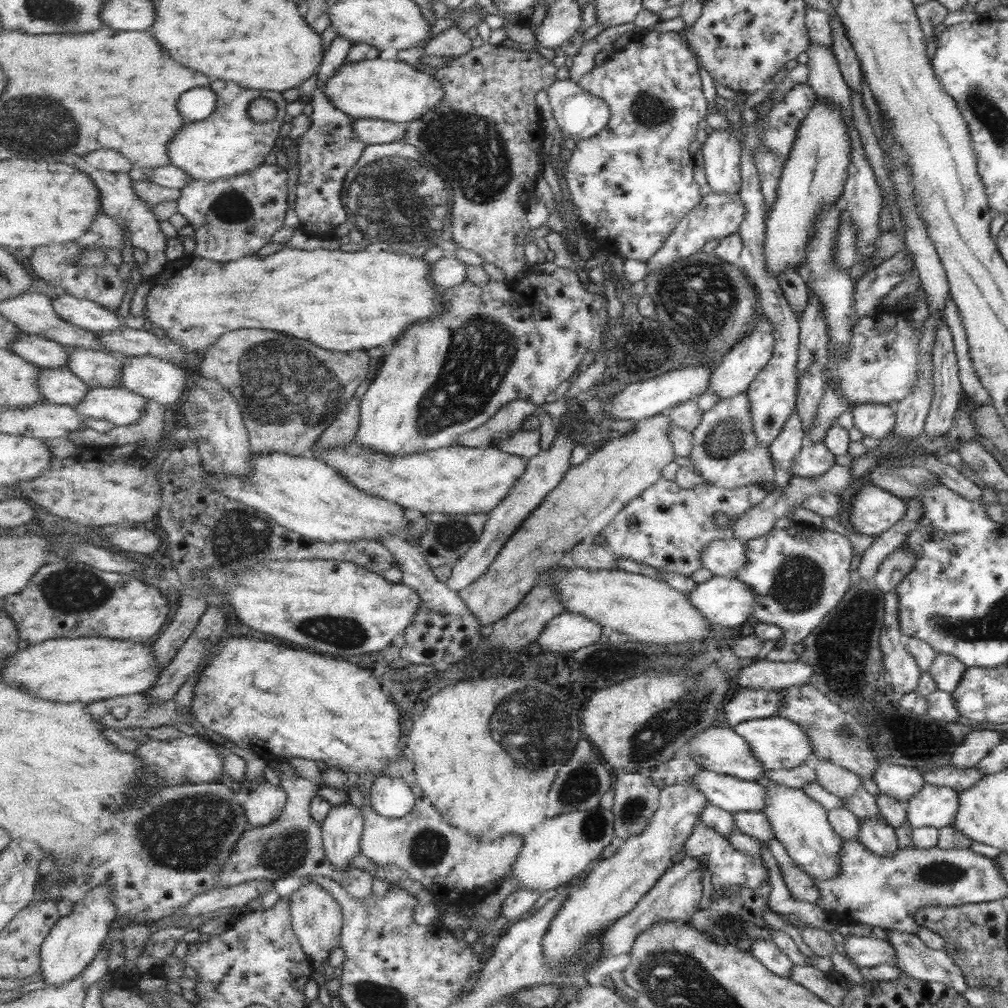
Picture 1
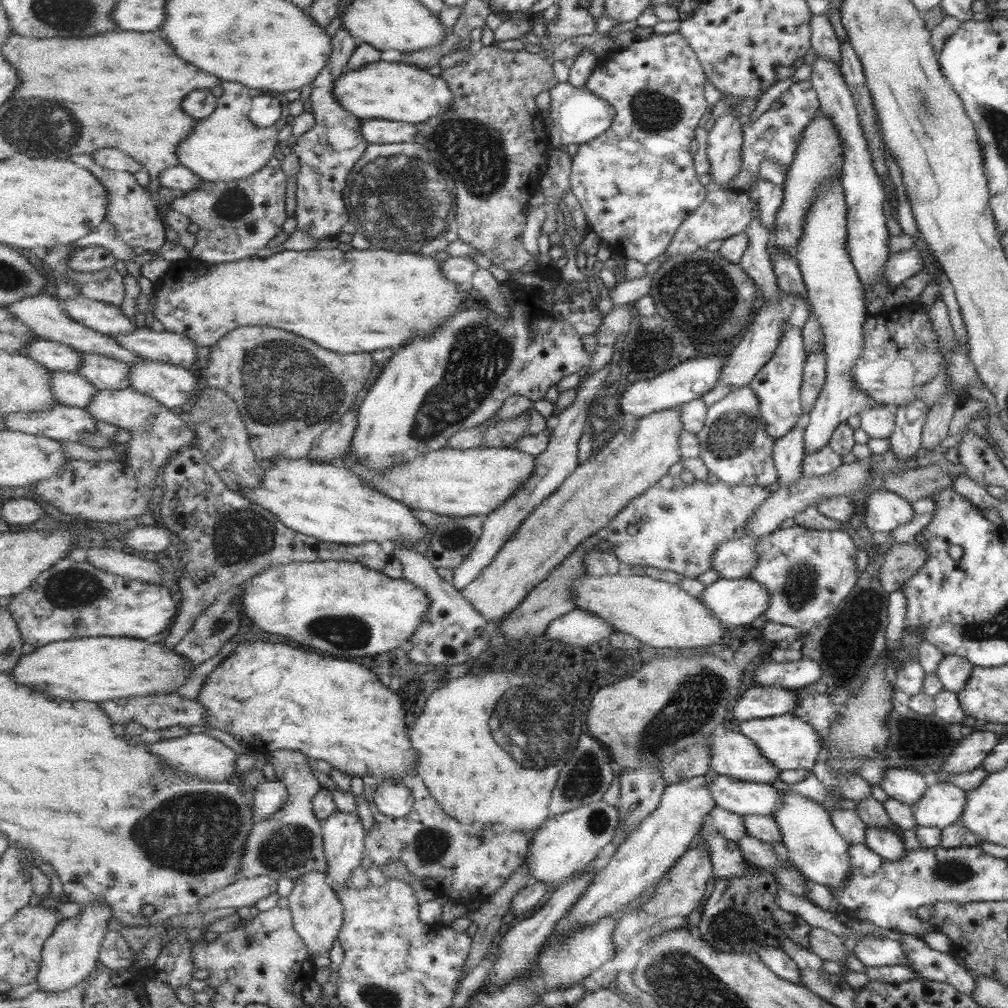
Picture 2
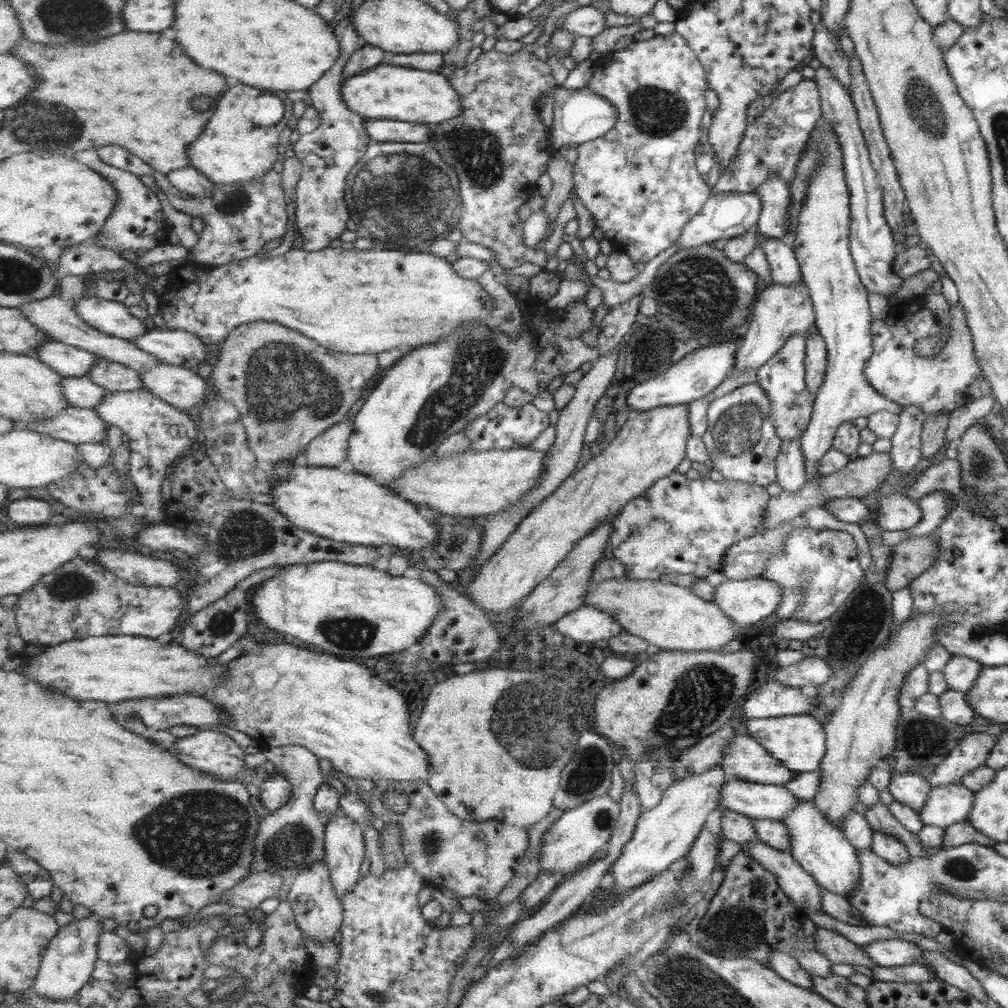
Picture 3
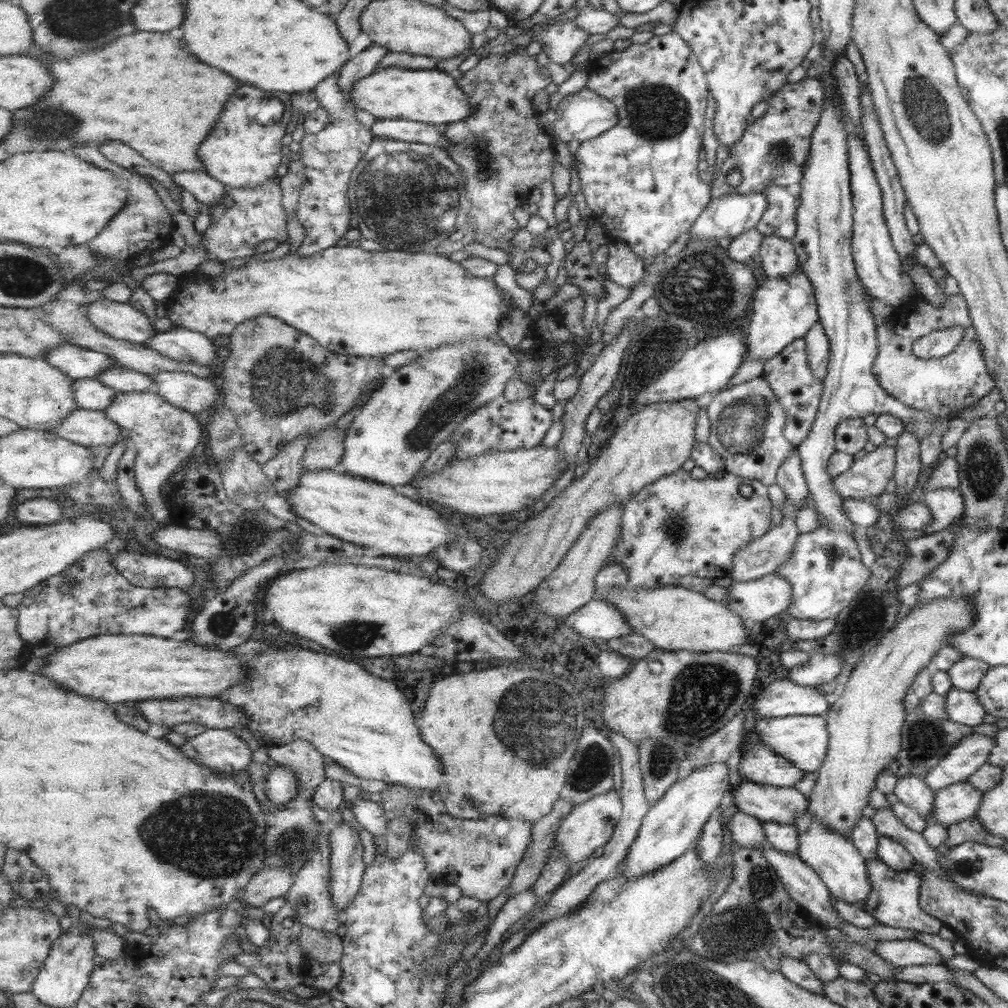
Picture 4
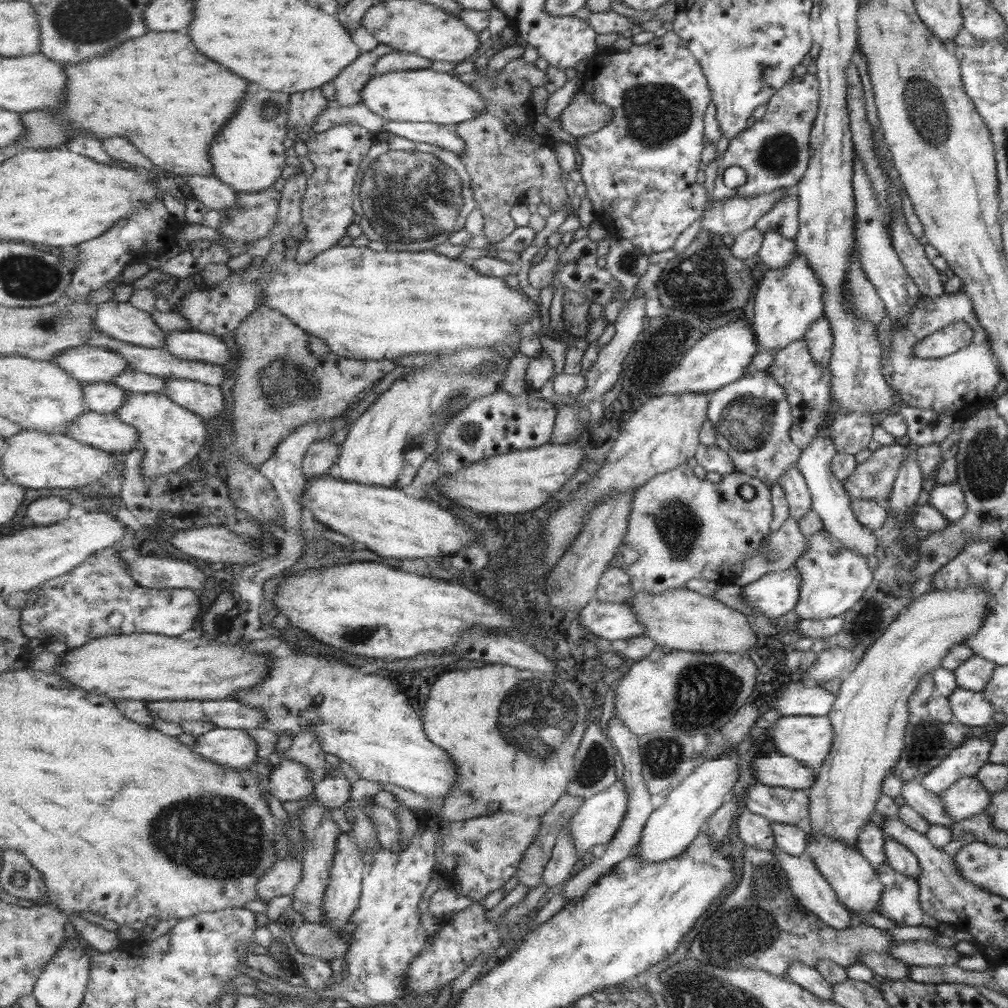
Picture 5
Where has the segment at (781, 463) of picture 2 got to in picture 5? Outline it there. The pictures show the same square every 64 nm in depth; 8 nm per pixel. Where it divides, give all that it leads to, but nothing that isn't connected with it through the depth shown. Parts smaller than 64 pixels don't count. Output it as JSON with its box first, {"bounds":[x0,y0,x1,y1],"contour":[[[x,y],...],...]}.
{"bounds":[776,467,811,524],"contour":[[[789,467],[787,471],[780,474],[776,482],[783,493],[789,508],[789,516],[798,524],[799,520],[811,510],[811,500],[802,474],[796,467]]]}

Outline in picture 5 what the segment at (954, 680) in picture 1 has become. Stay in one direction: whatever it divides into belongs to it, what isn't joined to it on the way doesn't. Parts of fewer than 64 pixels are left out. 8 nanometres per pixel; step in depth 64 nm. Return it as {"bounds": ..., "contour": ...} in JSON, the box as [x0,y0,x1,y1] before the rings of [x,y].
{"bounds":[952,655,995,692],"contour":[[[971,655],[952,671],[955,684],[968,691],[980,692],[987,680],[990,680],[995,665],[984,658]]]}

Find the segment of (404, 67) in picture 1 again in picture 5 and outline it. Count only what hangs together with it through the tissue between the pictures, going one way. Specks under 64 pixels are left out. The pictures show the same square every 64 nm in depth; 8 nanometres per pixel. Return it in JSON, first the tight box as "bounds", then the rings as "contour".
{"bounds":[362,69,487,125],"contour":[[[431,69],[394,71],[375,76],[362,90],[362,102],[375,114],[388,121],[424,122],[441,125],[458,125],[483,116],[487,112],[484,97],[472,85],[461,82],[452,73]]]}

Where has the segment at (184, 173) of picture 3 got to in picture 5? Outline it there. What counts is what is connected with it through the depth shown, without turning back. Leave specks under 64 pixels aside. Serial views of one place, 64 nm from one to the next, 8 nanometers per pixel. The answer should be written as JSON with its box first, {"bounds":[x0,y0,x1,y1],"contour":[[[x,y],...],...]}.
{"bounds":[181,175,238,212],"contour":[[[181,175],[192,194],[211,209],[229,212],[238,203],[238,191],[215,176]]]}

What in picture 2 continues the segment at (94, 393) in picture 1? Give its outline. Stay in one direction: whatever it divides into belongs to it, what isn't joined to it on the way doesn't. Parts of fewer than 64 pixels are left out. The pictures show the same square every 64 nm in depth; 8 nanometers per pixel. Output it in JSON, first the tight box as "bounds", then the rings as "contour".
{"bounds":[86,387,197,493],"contour":[[[131,387],[123,390],[100,389],[86,408],[97,420],[132,432],[126,463],[136,472],[137,480],[145,485],[150,493],[155,488],[159,468],[181,449],[189,447],[193,438],[197,436],[189,421],[184,422],[179,417],[179,411],[167,408],[152,396]]]}

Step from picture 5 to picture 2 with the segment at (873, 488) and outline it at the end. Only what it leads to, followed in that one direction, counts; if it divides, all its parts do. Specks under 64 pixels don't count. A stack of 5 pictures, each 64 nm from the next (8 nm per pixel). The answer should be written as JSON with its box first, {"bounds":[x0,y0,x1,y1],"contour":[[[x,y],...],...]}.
{"bounds":[748,459,869,537],"contour":[[[863,459],[843,463],[837,468],[830,470],[827,474],[821,476],[803,476],[799,480],[795,480],[791,485],[779,484],[775,492],[771,492],[766,500],[755,508],[753,512],[752,522],[748,524],[748,536],[764,537],[779,529],[779,525],[788,518],[793,518],[797,513],[802,512],[807,507],[814,506],[821,498],[829,498],[829,496],[847,496],[862,490],[867,478],[869,478],[869,459]]]}

